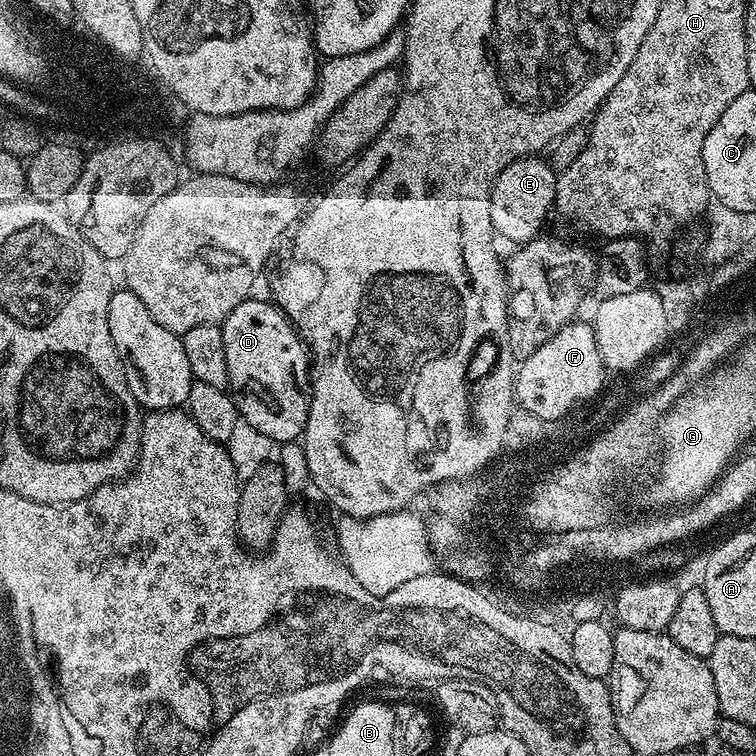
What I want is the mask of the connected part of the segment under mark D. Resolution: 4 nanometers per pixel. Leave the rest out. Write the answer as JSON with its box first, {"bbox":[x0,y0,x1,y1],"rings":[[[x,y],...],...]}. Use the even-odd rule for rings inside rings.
{"bbox":[220,298,312,442],"rings":[[[249,298],[234,306],[230,314],[220,324],[222,346],[226,346],[226,370],[228,388],[239,412],[239,419],[249,423],[254,430],[266,434],[267,438],[279,442],[299,441],[304,435],[308,421],[308,411],[312,401],[312,381],[310,375],[310,352],[291,320],[275,303]]]}

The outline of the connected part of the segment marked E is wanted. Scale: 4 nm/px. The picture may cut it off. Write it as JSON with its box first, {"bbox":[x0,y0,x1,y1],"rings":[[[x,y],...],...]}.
{"bbox":[490,154,557,246],"rings":[[[533,154],[523,156],[521,160],[510,162],[492,187],[490,198],[490,222],[492,231],[501,241],[509,240],[512,246],[527,244],[545,231],[544,223],[548,220],[548,212],[553,211],[556,202],[557,169],[547,159]]]}

